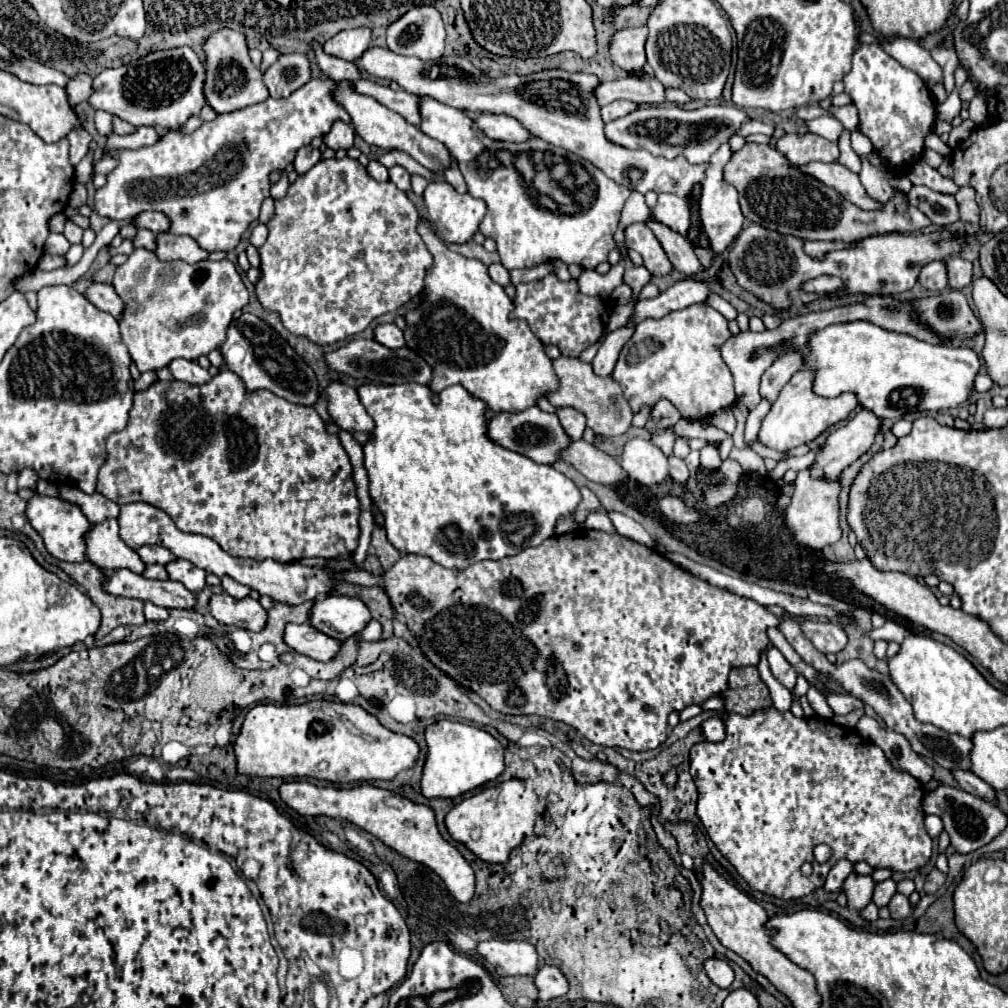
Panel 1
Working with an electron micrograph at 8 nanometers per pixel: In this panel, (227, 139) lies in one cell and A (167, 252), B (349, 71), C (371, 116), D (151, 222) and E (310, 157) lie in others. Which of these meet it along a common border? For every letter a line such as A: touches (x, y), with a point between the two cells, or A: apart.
A: touches (192, 237)
B: touches (331, 79)
C: touches (342, 105)
D: touches (156, 211)
E: touches (295, 154)

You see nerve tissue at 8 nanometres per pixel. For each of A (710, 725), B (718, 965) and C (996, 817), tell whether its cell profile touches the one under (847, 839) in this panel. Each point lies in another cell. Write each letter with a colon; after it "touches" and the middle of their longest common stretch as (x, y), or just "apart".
A: touches (722, 738)
B: apart
C: touches (921, 805)

